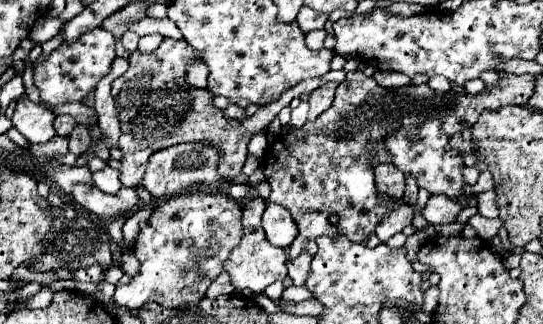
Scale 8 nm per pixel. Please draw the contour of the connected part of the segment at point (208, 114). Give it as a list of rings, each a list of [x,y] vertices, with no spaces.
[[[164,40],[162,46],[152,54],[140,54],[132,52],[128,62],[130,68],[126,74],[116,78],[112,82],[112,98],[116,104],[116,110],[120,114],[120,150],[122,150],[122,168],[120,168],[120,182],[122,186],[138,186],[144,172],[148,158],[168,146],[182,144],[182,142],[210,142],[216,150],[220,150],[224,156],[218,160],[218,172],[226,180],[234,180],[246,162],[248,156],[248,142],[250,138],[261,132],[278,116],[284,106],[292,102],[292,98],[298,98],[302,94],[310,94],[316,88],[324,86],[328,80],[340,84],[346,78],[346,70],[328,72],[322,78],[310,78],[294,88],[286,90],[280,100],[260,106],[255,115],[244,117],[242,120],[224,118],[222,110],[212,106],[212,94],[206,88],[188,88],[184,76],[190,62],[200,52],[196,52],[186,40]]]

